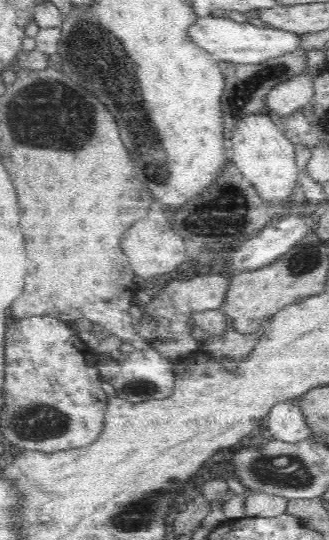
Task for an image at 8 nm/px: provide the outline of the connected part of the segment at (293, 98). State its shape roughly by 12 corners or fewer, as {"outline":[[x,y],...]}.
{"outline":[[304,72],[276,84],[265,97],[280,117],[313,99],[313,78]]}

